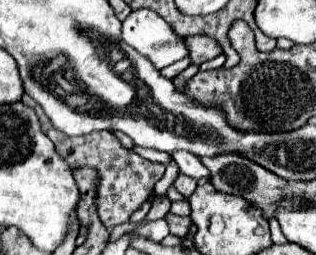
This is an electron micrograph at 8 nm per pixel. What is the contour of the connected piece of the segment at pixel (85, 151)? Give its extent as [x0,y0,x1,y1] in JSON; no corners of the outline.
[21,94,165,230]

